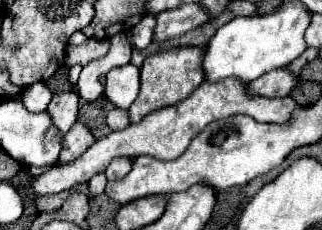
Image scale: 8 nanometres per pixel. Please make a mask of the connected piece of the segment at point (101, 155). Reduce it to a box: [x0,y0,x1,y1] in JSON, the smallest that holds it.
[32,76,298,196]

